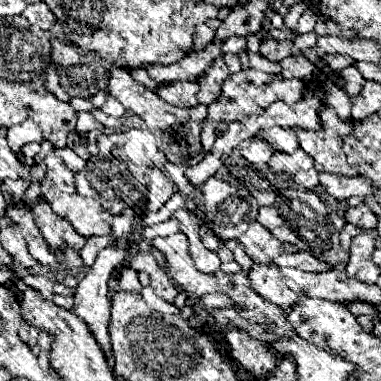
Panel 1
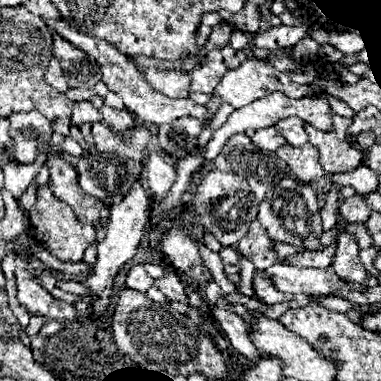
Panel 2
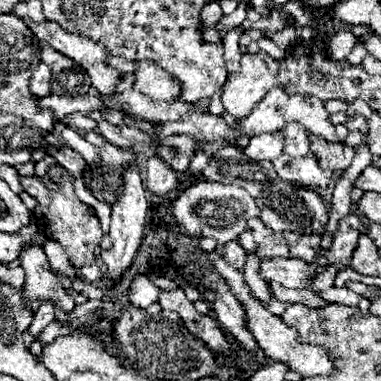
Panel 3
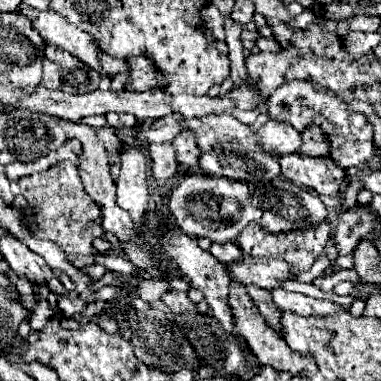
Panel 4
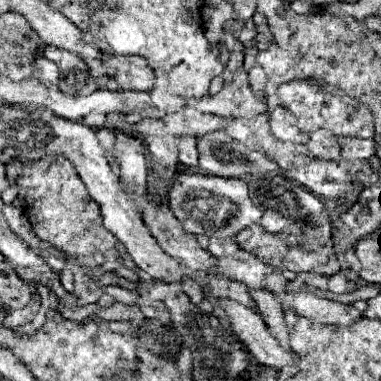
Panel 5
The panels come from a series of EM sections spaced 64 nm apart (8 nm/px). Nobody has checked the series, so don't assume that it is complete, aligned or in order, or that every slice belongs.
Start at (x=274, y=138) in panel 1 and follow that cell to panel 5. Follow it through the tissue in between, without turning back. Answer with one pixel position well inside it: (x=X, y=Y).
(x=323, y=144)

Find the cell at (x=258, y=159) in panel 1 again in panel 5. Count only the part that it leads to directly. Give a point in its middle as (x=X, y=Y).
(x=284, y=126)

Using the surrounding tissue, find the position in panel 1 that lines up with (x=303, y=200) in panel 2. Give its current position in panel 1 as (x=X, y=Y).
(x=309, y=204)

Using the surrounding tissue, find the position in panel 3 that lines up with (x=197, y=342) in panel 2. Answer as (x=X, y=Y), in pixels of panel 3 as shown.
(x=202, y=353)

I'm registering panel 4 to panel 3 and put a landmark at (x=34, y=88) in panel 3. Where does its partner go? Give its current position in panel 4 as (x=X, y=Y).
(x=46, y=87)

